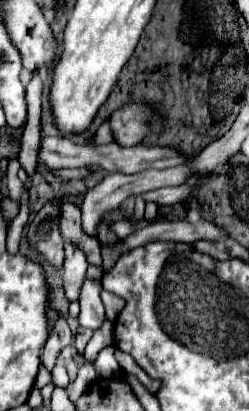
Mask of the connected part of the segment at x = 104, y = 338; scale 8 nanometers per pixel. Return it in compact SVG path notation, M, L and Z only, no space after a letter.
M105 320L101 324L101 328L97 328L85 348L85 358L87 360L95 360L99 350L103 350L105 346L113 346L113 322L111 320Z

